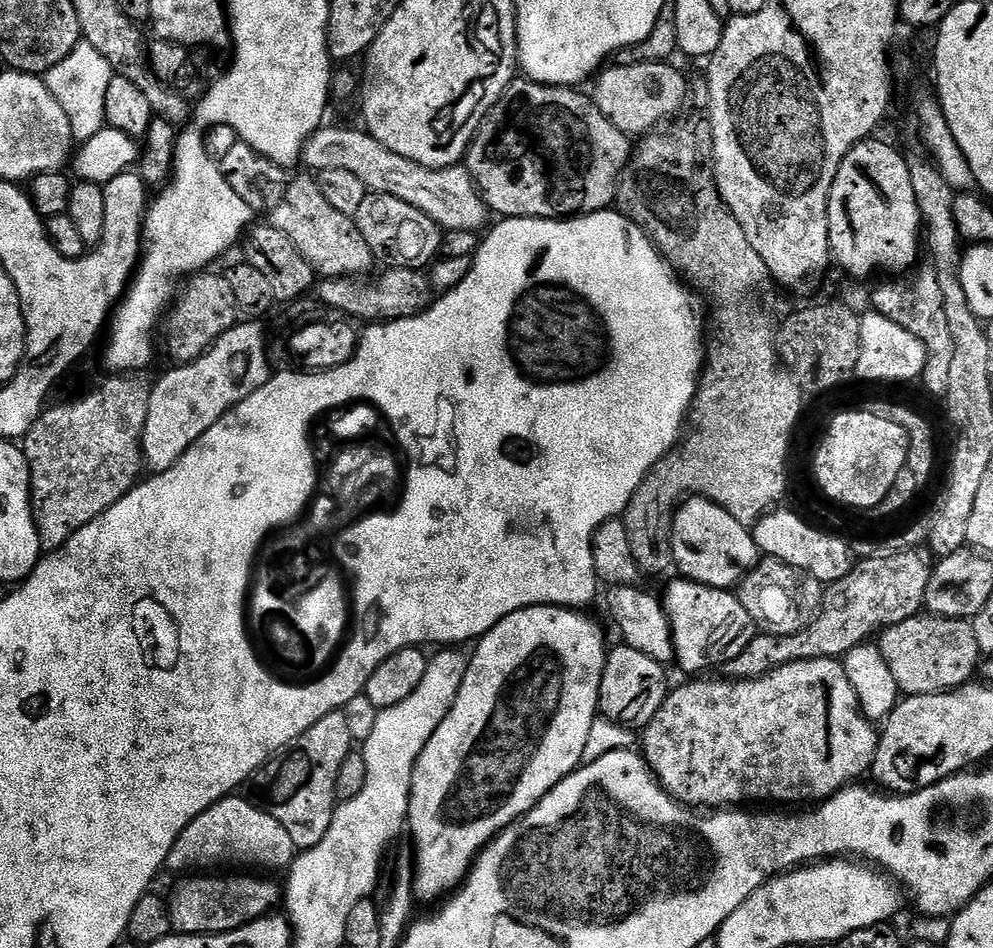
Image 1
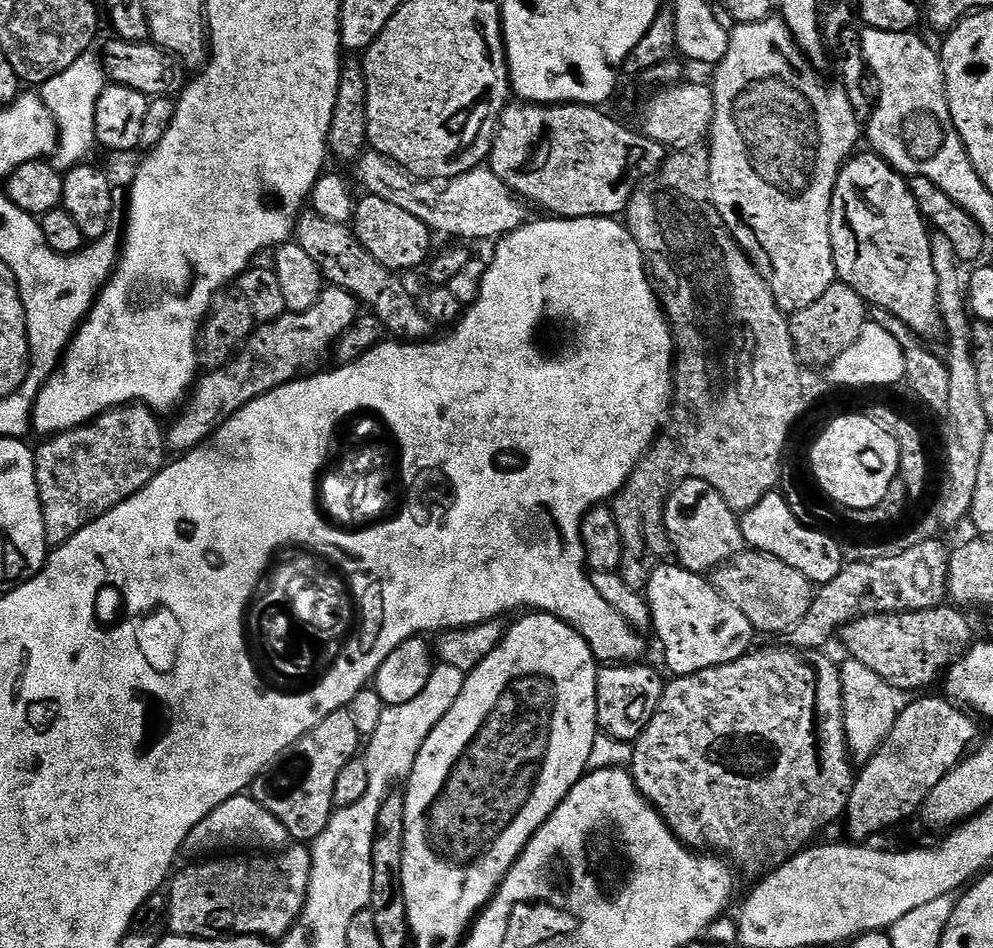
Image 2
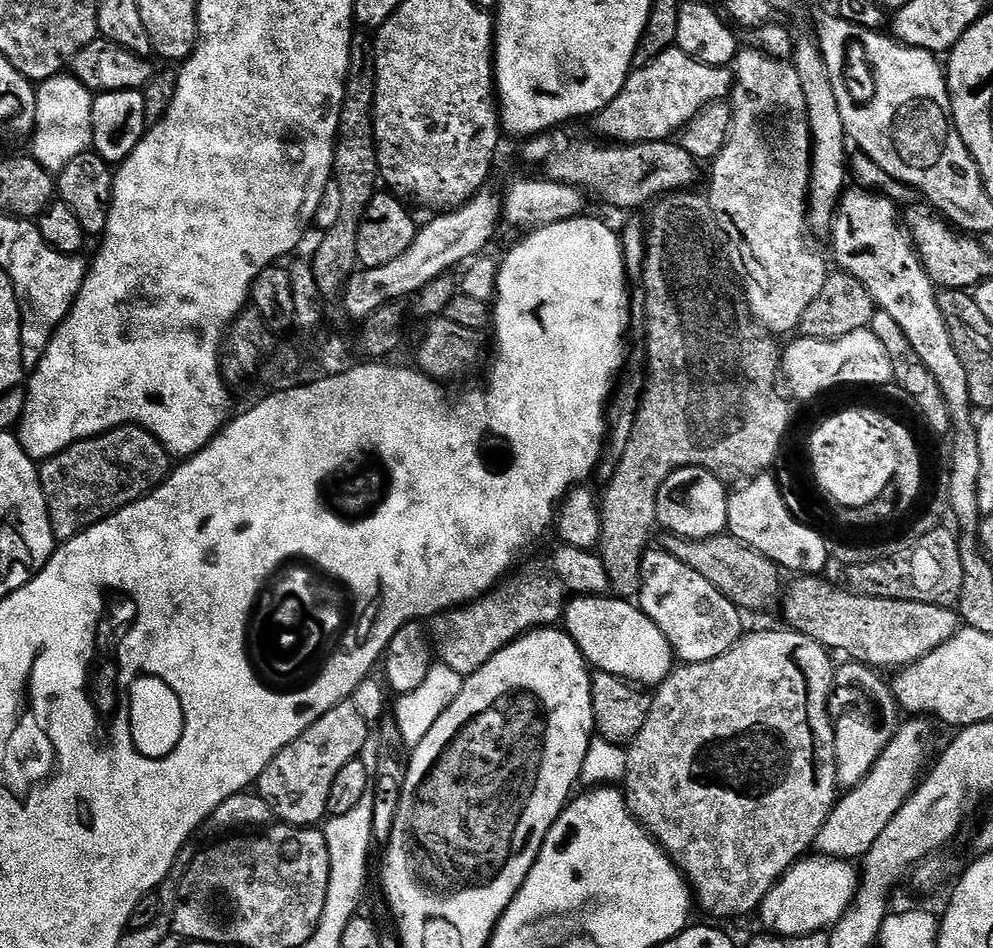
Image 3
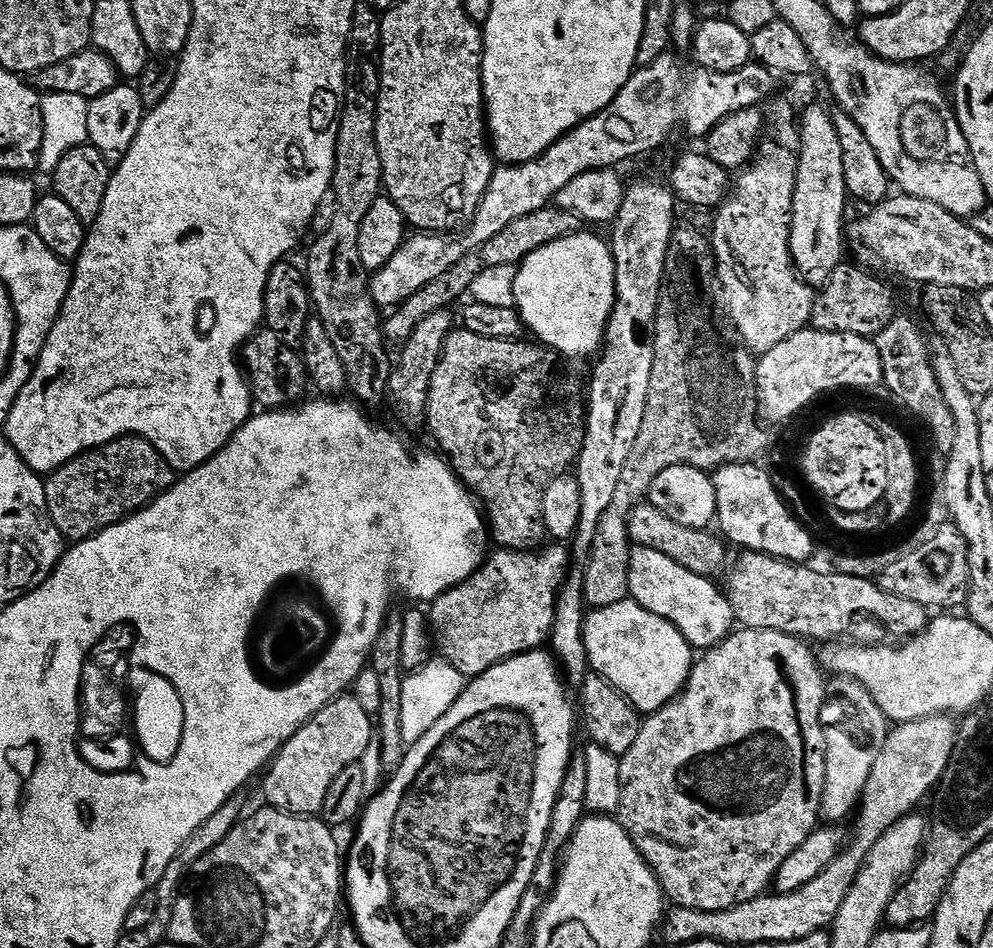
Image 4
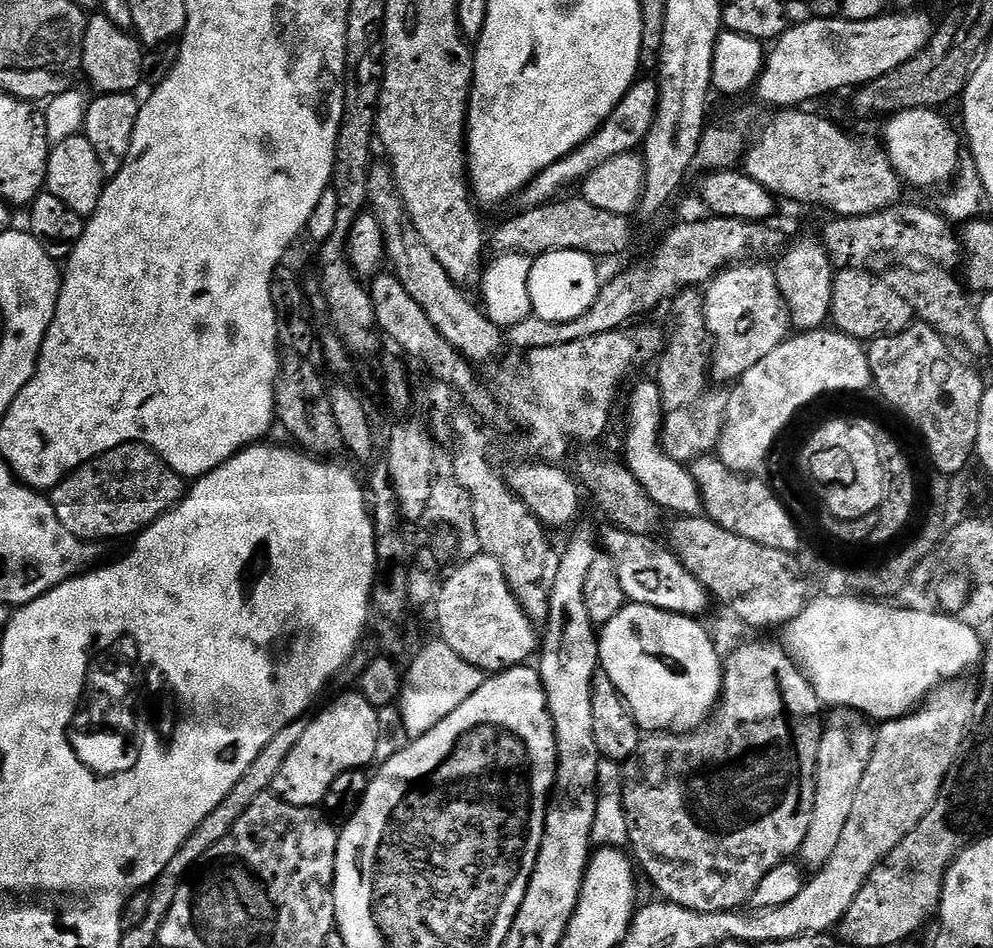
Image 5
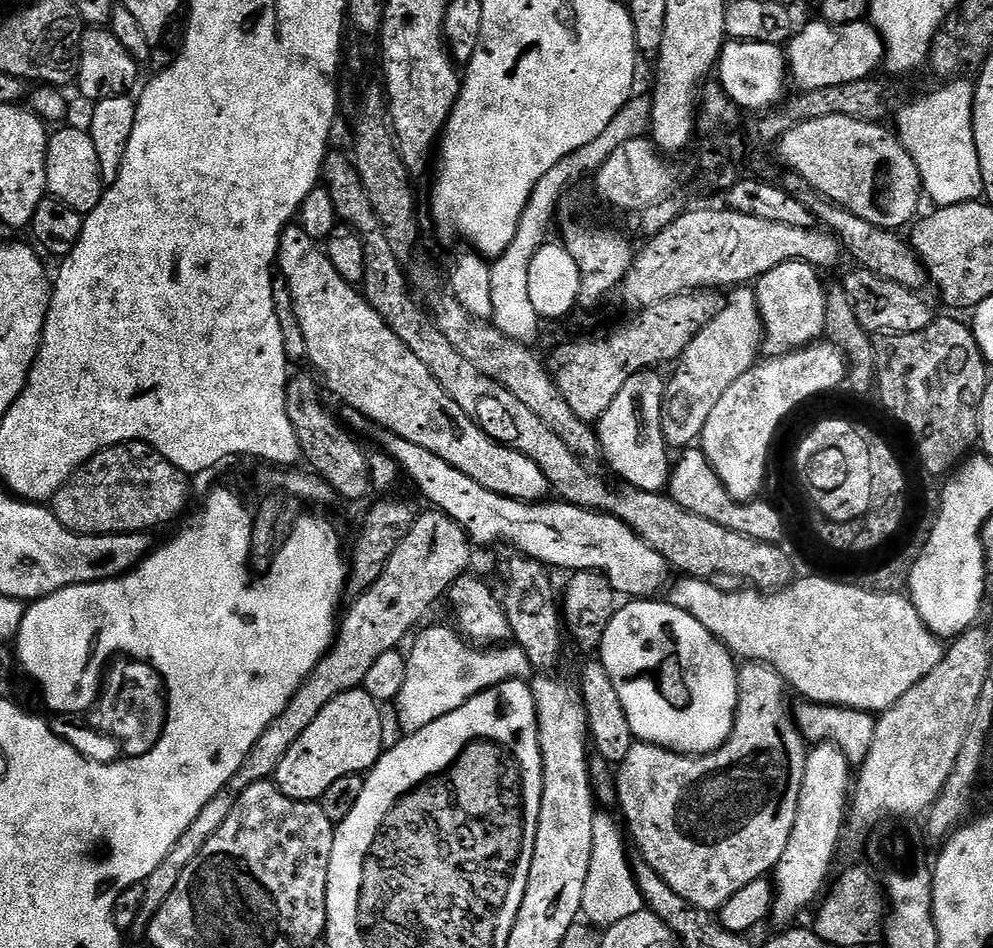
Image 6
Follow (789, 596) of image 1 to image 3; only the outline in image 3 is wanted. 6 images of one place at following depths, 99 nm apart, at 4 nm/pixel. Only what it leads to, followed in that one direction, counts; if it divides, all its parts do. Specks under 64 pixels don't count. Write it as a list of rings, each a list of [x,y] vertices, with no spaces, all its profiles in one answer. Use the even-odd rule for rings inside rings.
[[[671,534],[663,537],[663,551],[668,552],[678,562],[686,562],[690,570],[695,570],[697,574],[702,574],[714,590],[721,592],[730,603],[735,604],[737,608],[748,612],[764,612],[772,603],[779,601],[782,596],[782,584],[780,588],[780,576],[782,570],[766,554],[758,554],[750,546],[738,542],[738,538],[721,534],[711,536],[705,540],[687,540],[681,536]]]

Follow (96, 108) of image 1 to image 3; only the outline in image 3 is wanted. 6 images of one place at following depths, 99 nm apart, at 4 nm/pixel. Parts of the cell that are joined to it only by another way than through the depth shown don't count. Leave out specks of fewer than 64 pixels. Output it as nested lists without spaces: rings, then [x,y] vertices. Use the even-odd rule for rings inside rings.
[[[61,74],[39,83],[36,91],[36,129],[30,140],[30,154],[53,176],[59,174],[78,154],[92,148],[93,99],[93,93],[70,74]]]

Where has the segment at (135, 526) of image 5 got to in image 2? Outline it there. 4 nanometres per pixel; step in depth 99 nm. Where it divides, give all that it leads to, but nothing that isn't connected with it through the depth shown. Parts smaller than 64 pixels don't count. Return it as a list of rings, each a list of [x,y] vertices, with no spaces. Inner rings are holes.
[[[126,404],[123,408],[112,408],[109,412],[102,413],[83,428],[75,428],[45,439],[44,445],[35,449],[38,498],[49,545],[59,546],[74,538],[78,530],[90,526],[131,496],[137,496],[164,469],[166,436],[162,431],[162,424],[160,428],[156,420],[159,420],[157,413],[145,404]]]

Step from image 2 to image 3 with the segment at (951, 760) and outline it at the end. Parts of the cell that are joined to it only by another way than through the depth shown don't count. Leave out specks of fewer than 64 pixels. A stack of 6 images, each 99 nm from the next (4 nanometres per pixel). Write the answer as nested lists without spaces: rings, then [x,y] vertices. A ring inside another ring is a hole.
[[[908,718],[908,721],[897,727],[892,740],[882,750],[878,762],[858,782],[858,786],[847,789],[837,799],[831,814],[826,818],[822,830],[818,830],[818,838],[814,845],[815,851],[831,860],[859,861],[878,842],[882,830],[890,826],[890,818],[902,810],[902,806],[916,791],[929,767],[928,755],[932,752],[932,728],[927,719]]]

